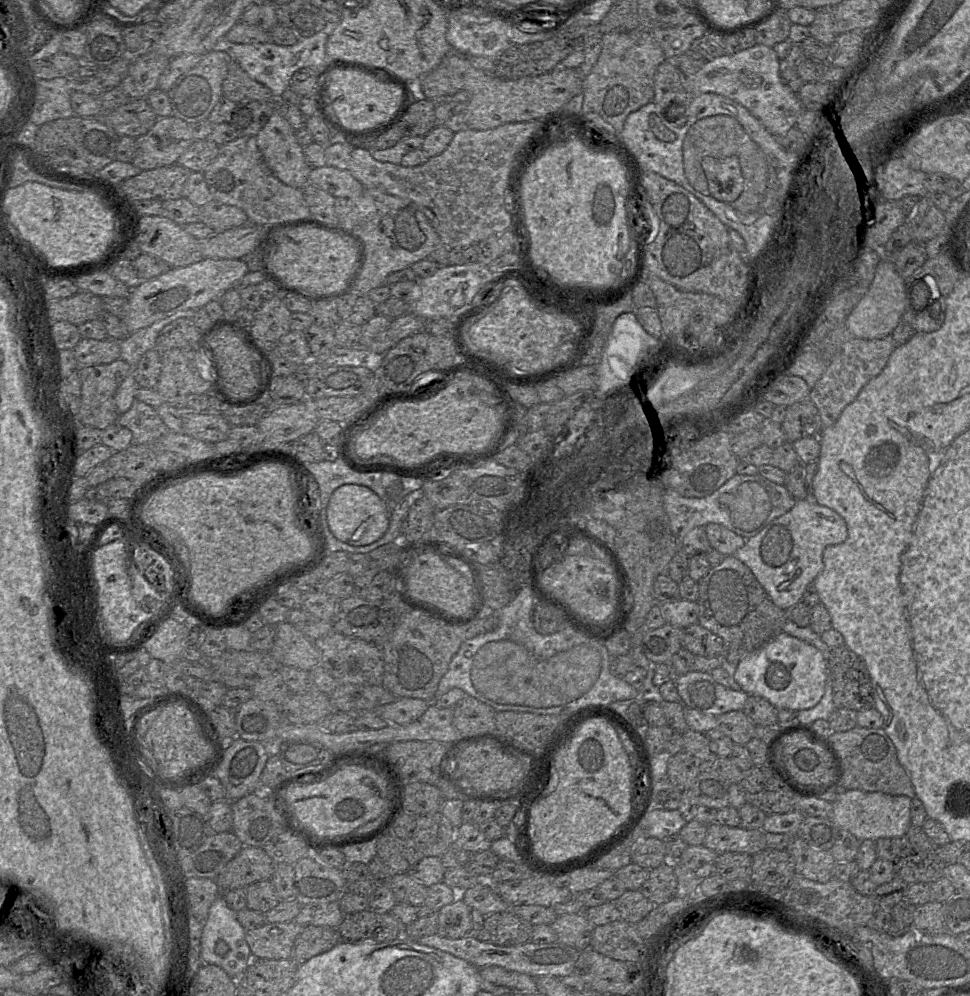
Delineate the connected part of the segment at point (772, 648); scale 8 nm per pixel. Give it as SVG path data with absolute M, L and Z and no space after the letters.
M780 632L737 664L735 680L741 691L749 696L761 697L776 709L798 712L815 707L822 699L826 689L827 661L814 645Z

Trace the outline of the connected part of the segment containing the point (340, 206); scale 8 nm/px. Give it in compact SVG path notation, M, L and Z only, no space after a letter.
M364 189L357 197L336 199L336 214L336 225L356 236L364 246L364 264L353 287L358 294L368 294L383 285L388 275L427 259L441 245L438 233L420 206L384 189Z

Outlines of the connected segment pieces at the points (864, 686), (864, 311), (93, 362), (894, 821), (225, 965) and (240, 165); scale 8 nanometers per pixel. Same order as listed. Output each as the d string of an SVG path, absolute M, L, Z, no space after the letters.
M845 644L828 652L828 677L835 708L854 711L873 707L873 685L865 661Z
M882 257L873 281L845 321L846 328L855 338L880 339L891 336L902 321L905 311L905 279L897 272L894 264Z
M110 338L102 341L81 339L73 350L75 359L79 364L79 368L110 364L120 359L120 342L117 342Z
M840 789L833 802L832 821L839 829L847 830L860 841L904 838L911 826L911 801L912 798L906 795Z
M223 893L212 903L203 923L200 939L200 956L203 964L220 967L232 979L237 980L248 968L252 954L246 942L245 929L237 920L237 912L231 910L224 901Z
M238 136L234 140L218 146L216 156L202 173L212 199L241 208L247 214L249 223L268 225L309 215L302 188L291 187L272 173L258 149L256 136Z

